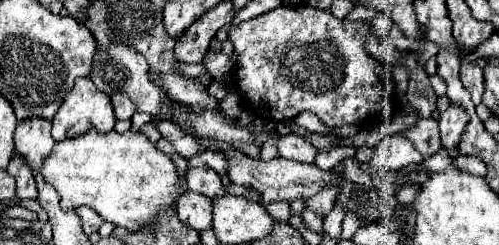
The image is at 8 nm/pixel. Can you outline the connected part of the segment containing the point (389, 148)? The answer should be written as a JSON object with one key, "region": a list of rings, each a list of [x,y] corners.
{"region":[[[390,135],[378,143],[376,153],[368,165],[372,173],[380,173],[380,171],[394,171],[410,165],[412,161],[422,161],[422,159],[424,157],[416,151],[416,147],[408,139],[400,135]]]}

